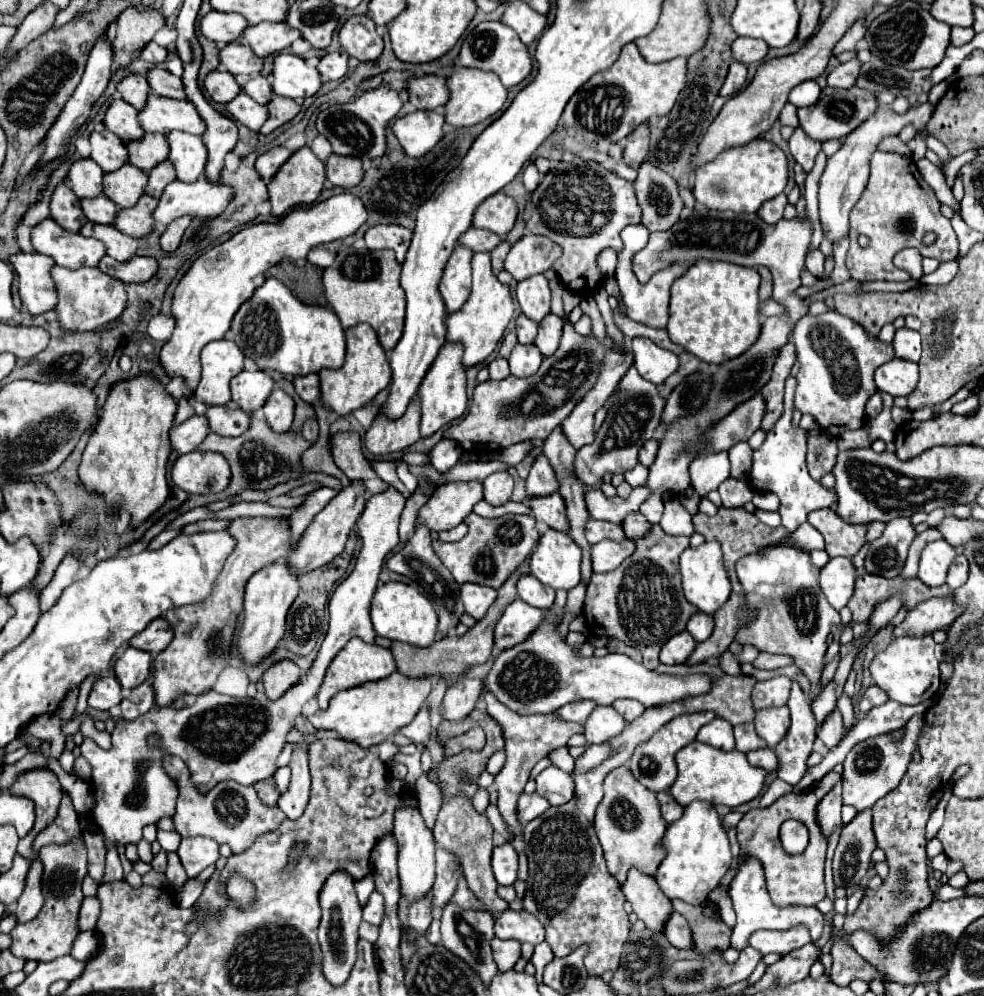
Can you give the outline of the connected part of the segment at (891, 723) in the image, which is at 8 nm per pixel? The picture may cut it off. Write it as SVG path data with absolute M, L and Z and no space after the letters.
M888 700L884 706L876 706L872 708L864 718L858 720L856 726L844 737L837 747L834 747L828 751L824 756L822 762L814 767L808 768L806 774L800 780L800 782L793 787L794 793L801 793L816 783L818 783L828 772L833 770L834 766L837 764L842 764L848 752L854 747L854 744L866 740L866 738L872 738L872 736L878 736L878 734L886 734L886 732L892 732L892 730L898 730L902 728L912 716L917 714L924 714L928 708L930 708L931 702L929 704L920 703L914 706L904 706L904 704L898 704L898 702L892 702Z

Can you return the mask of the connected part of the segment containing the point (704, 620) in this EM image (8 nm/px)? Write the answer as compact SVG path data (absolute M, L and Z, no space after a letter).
M696 612L696 614L688 620L686 630L692 634L692 638L696 638L696 642L704 642L704 640L712 634L712 630L714 630L714 620L712 620L712 616L708 616L708 614Z

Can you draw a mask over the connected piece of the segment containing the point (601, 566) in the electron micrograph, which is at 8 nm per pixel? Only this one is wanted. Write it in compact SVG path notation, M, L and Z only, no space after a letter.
M604 540L592 546L592 564L594 572L612 572L616 570L630 554L634 552L634 542L622 540L622 542L612 542Z

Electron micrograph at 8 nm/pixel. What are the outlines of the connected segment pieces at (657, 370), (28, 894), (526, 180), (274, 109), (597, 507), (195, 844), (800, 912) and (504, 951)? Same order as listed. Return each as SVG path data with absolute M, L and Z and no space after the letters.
M632 338L630 348L634 352L634 366L640 376L654 384L662 384L678 368L678 356L670 350L658 348L650 338Z
M36 858L36 862L30 862L30 870L28 870L28 880L26 880L26 888L22 892L22 896L18 898L18 906L16 906L16 916L18 922L28 922L32 918L36 918L36 914L42 908L42 890L40 890L40 880L42 880L42 862Z
M531 162L526 167L523 174L523 184L529 194L529 200L534 190L538 187L538 184L540 184L540 180L542 180L542 176L539 173L535 163Z
M272 96L272 100L268 102L268 120L264 122L264 126L260 128L262 134L270 134L272 130L276 130L278 126L282 126L284 122L292 120L296 114L300 112L300 104L282 96Z
M638 487L632 490L628 500L622 500L617 495L614 500L608 500L602 494L602 490L588 490L584 494L584 498L586 498L586 506L588 506L588 512L592 518L622 524L626 514L639 511L642 502L648 498L648 492L650 490L646 487Z
M204 836L182 838L178 856L186 868L186 874L194 878L196 874L200 874L204 868L212 866L218 860L218 842Z
M740 856L740 864L738 864L738 872L734 876L734 880L730 882L730 898L734 902L734 910L738 916L738 922L732 930L732 948L736 950L744 950L748 946L748 938L750 934L754 934L756 930L768 928L768 930L786 930L794 924L806 924L810 928L810 936L816 942L822 932L824 932L824 914L816 908L816 906L788 906L788 908L776 908L770 902L770 896L766 892L766 884L764 884L764 870L760 866L760 862L756 862L756 858L748 858L748 856Z
M494 938L494 940L492 940L492 952L494 952L494 960L496 960L496 964L498 964L498 970L500 970L500 972L506 972L506 970L510 970L510 968L516 964L516 960L520 958L520 942Z

